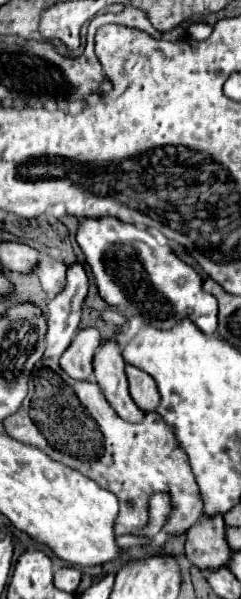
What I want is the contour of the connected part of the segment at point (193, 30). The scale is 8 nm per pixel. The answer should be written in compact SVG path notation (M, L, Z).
M192 24L188 28L188 36L194 40L206 40L210 36L210 32L212 32L212 26L208 26L208 24Z

